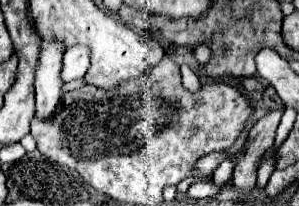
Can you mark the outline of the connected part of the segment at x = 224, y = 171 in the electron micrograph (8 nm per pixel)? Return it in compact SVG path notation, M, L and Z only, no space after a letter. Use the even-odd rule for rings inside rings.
M237 151L233 157L225 159L225 161L215 169L215 173L213 173L213 183L217 185L217 189L223 189L223 187L227 185L227 181L229 181L229 177L231 177L231 171L233 171L235 161L237 161L239 155L241 155L241 151Z

